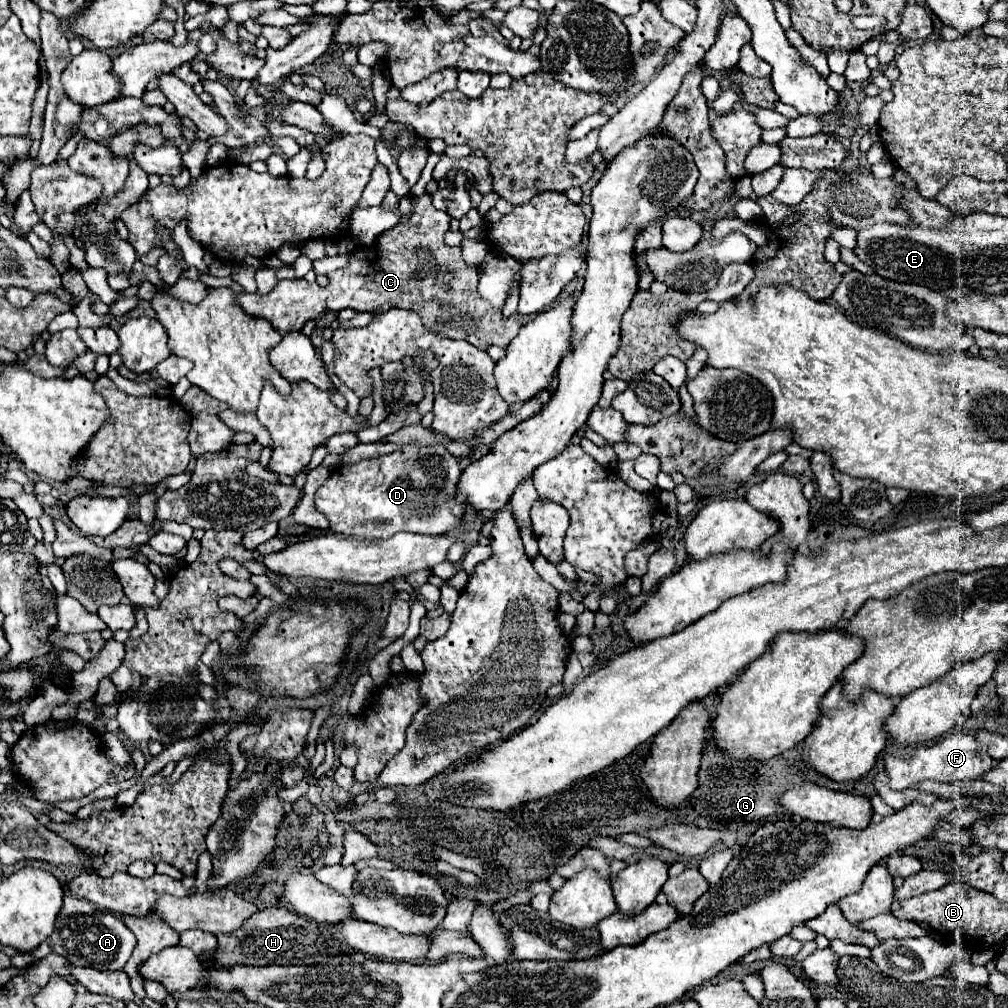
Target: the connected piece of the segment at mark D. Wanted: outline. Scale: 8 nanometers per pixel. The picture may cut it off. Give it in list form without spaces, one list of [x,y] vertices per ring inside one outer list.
[[[442,444],[440,446],[402,446],[392,454],[336,468],[332,476],[316,490],[316,508],[328,516],[330,528],[334,532],[342,532],[348,536],[390,538],[396,532],[416,532],[416,534],[438,536],[460,524],[460,520],[456,520],[456,516],[446,506],[446,498],[454,494],[460,472],[462,472],[460,460],[452,456]]]

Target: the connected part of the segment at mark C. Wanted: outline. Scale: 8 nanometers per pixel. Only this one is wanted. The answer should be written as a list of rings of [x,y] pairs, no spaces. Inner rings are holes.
[[[430,194],[414,198],[414,214],[408,220],[402,220],[392,230],[382,232],[376,240],[376,248],[358,248],[350,264],[344,270],[330,272],[330,284],[326,288],[320,288],[318,284],[308,284],[302,280],[280,280],[278,286],[272,288],[272,292],[260,296],[260,294],[248,294],[240,292],[236,294],[238,306],[254,316],[268,320],[280,334],[302,330],[308,320],[322,318],[324,310],[344,310],[354,308],[358,312],[370,312],[370,314],[384,314],[390,308],[404,308],[414,310],[428,332],[448,336],[452,340],[466,340],[474,344],[476,348],[486,350],[490,344],[498,344],[506,348],[512,338],[518,334],[518,330],[534,316],[520,316],[512,314],[508,320],[502,320],[502,314],[492,310],[490,304],[486,304],[478,292],[478,272],[470,268],[462,256],[460,248],[444,244],[444,232],[448,230],[450,216],[446,212],[440,212],[432,206]],[[416,248],[430,248],[434,252],[434,262],[446,270],[452,270],[456,278],[448,284],[436,282],[436,278],[428,276],[424,282],[412,280],[412,272],[420,268],[420,260],[416,258]]]

